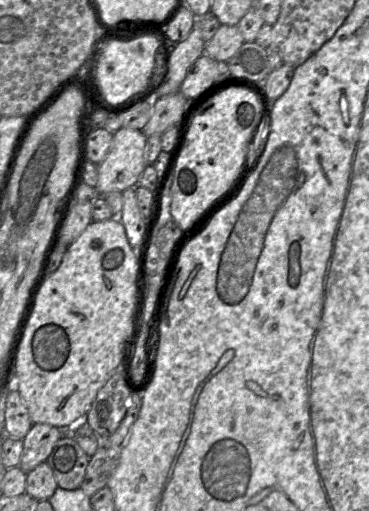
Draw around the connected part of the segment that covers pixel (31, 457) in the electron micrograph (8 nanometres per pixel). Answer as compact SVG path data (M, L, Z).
M33 424L23 439L23 451L19 467L26 474L37 465L46 462L56 442L61 438L59 428L45 424Z

